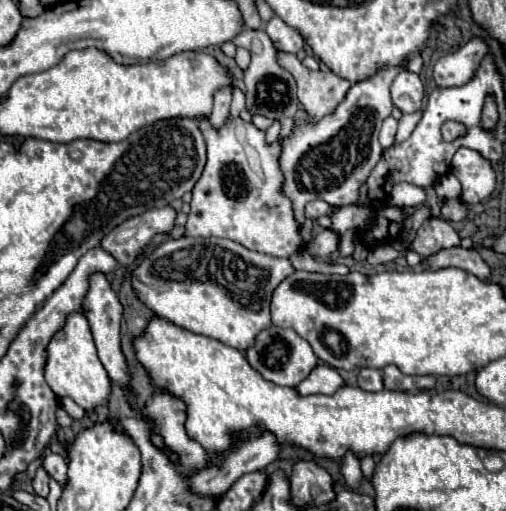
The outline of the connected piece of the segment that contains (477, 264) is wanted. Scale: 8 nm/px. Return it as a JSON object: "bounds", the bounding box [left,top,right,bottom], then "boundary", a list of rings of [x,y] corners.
{"bounds":[426,246,490,280],"boundary":[[[458,246],[458,248],[450,248],[450,250],[444,250],[444,252],[438,252],[436,256],[426,258],[426,264],[432,270],[456,266],[456,268],[462,268],[466,272],[472,272],[474,276],[478,276],[482,280],[490,280],[490,268],[474,248]]]}

